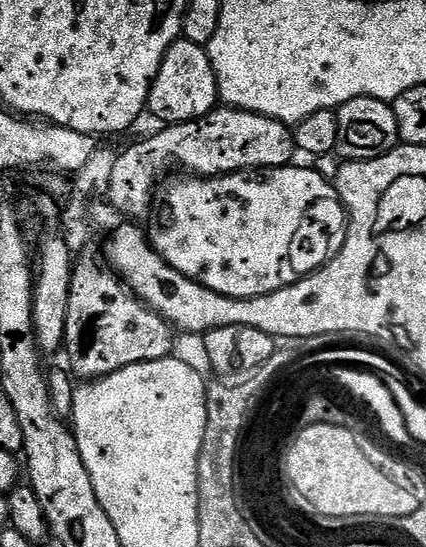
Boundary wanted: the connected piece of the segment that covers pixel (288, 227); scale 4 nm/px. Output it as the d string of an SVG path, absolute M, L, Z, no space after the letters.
M300 164L284 165L282 169L246 169L239 173L226 173L223 177L195 177L182 176L182 181L177 181L165 193L165 205L158 204L157 218L153 226L148 226L147 237L153 250L163 258L175 271L187 275L187 279L197 281L203 287L211 287L211 291L219 291L224 297L258 297L267 295L276 289L282 289L288 285L294 285L302 277L308 277L316 269L321 268L329 258L343 247L345 242L345 230L347 228L347 214L332 180L329 181L321 173L313 169L300 169Z

